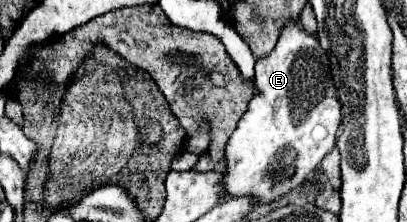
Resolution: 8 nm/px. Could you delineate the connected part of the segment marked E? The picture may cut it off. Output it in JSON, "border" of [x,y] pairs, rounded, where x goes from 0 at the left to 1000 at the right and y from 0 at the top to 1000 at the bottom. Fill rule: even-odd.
{"border":[[[720,95],[720,113],[705,113],[690,140],[671,239],[661,239],[661,257],[641,257],[641,275],[627,284],[627,392],[631,428],[612,455],[612,491],[592,527],[553,662],[558,743],[548,842],[558,878],[631,878],[646,896],[651,923],[661,923],[671,896],[730,851],[744,806],[789,734],[789,716],[813,689],[828,644],[823,599],[838,554],[838,464],[828,446],[803,239],[784,203],[779,167],[749,140],[740,95]]]}

